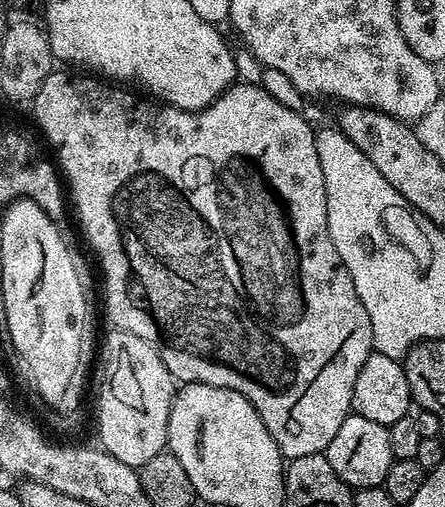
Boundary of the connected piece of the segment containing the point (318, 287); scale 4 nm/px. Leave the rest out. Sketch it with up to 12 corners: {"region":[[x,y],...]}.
{"region":[[54,69],[106,315],[291,460],[372,321],[315,128]]}

